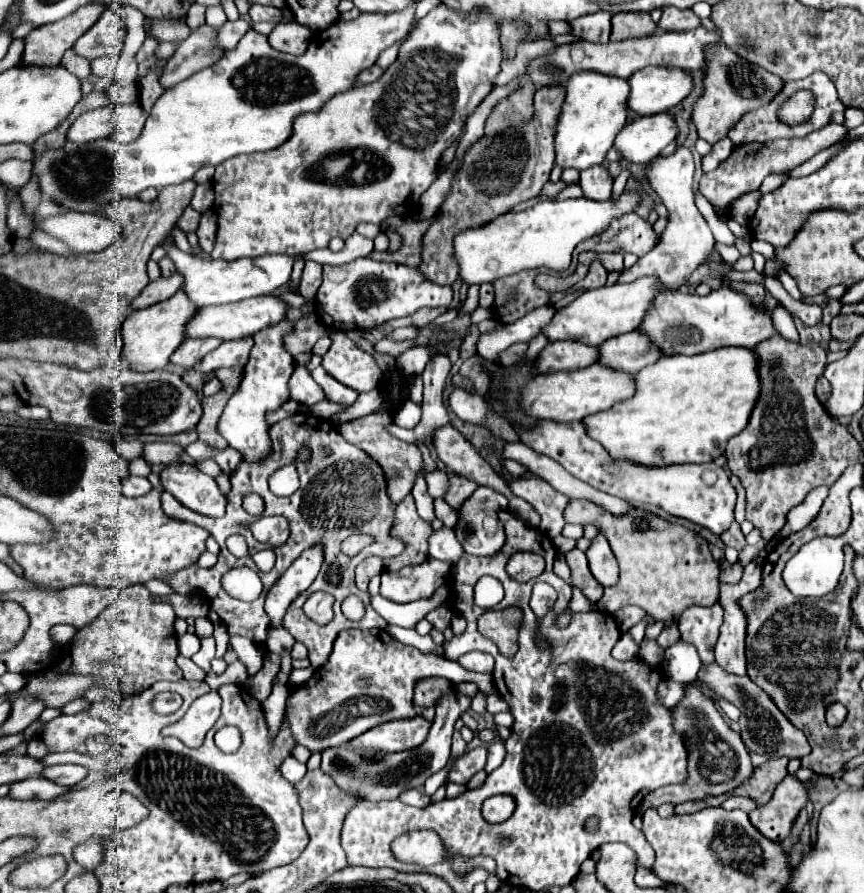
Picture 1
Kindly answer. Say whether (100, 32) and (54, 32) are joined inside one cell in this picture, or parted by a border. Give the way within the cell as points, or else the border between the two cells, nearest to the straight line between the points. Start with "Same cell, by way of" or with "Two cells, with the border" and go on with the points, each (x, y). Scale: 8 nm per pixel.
Two cells, with the border (71, 49), (75, 41), (95, 25), (106, 9)

